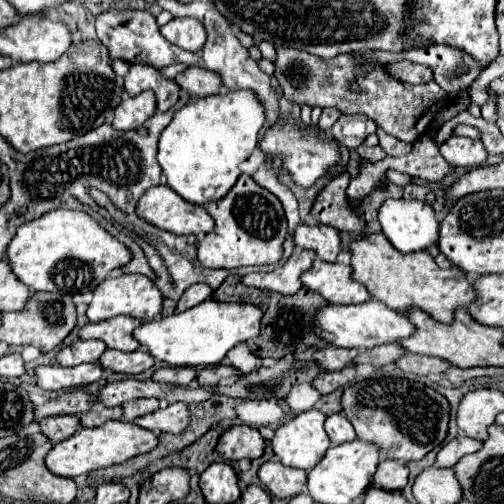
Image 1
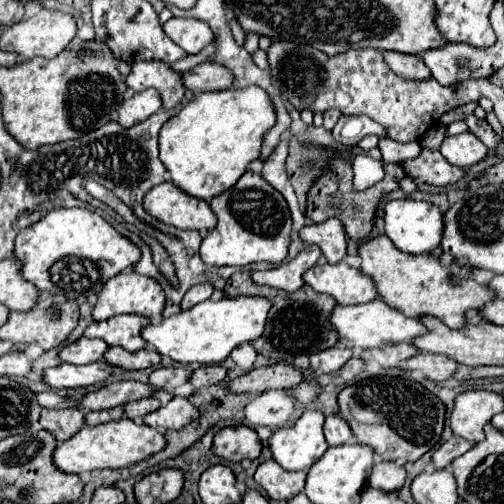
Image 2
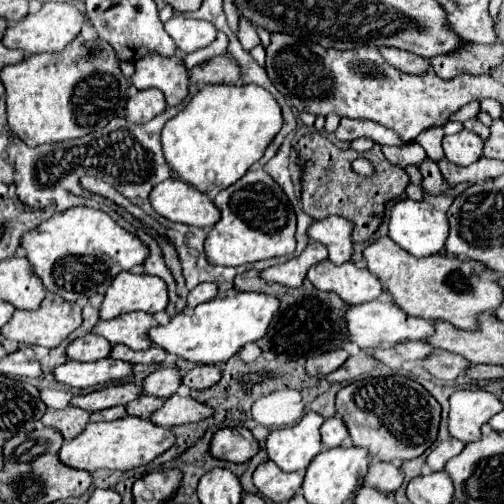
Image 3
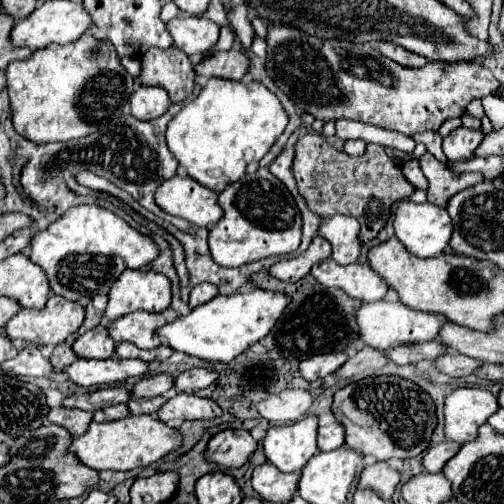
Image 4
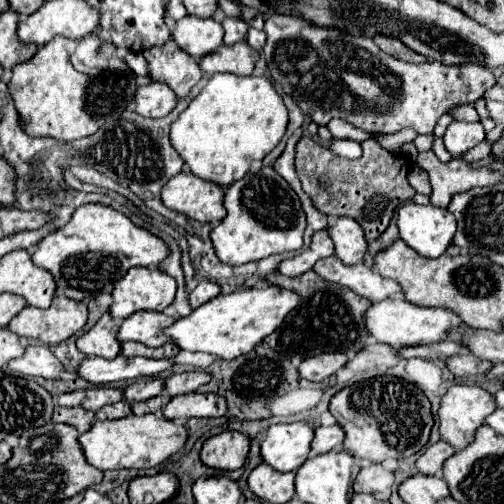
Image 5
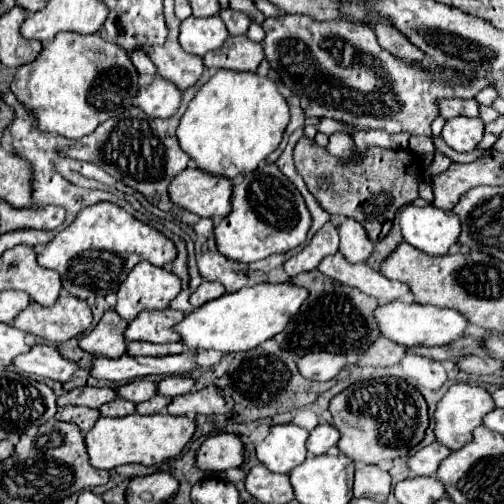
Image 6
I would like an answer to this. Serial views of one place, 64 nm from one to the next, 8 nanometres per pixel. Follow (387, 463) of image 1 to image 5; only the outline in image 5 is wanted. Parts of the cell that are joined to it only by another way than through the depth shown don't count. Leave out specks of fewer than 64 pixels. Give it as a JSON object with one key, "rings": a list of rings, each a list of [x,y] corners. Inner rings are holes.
{"rings":[[[370,464],[362,468],[354,482],[354,492],[374,494],[378,500],[388,500],[394,484],[394,472],[386,470],[382,464]]]}

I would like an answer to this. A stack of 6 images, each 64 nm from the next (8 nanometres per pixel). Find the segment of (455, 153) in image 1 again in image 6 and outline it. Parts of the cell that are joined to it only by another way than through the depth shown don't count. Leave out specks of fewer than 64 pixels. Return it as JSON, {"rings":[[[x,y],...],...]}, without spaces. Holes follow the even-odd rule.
{"rings":[[[458,116],[446,122],[442,130],[444,142],[458,152],[470,152],[474,150],[484,136],[484,124],[480,118],[466,118]]]}

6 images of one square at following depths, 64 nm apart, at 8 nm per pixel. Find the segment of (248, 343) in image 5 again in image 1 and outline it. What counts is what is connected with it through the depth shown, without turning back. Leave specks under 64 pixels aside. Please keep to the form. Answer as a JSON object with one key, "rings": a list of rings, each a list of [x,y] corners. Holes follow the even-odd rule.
{"rings":[[[206,300],[186,312],[140,324],[134,332],[134,338],[150,352],[152,358],[170,366],[216,366],[222,362],[230,348],[260,334],[262,314],[264,310],[252,304]]]}

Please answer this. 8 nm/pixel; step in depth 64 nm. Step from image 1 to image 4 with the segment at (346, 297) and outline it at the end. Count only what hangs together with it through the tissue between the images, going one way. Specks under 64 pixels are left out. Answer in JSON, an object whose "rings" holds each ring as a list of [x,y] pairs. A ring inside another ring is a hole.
{"rings":[[[332,258],[314,264],[310,276],[314,276],[314,280],[318,280],[318,284],[322,284],[324,288],[340,288],[348,296],[364,304],[384,298],[388,290],[384,280],[370,266],[362,264],[340,266]]]}

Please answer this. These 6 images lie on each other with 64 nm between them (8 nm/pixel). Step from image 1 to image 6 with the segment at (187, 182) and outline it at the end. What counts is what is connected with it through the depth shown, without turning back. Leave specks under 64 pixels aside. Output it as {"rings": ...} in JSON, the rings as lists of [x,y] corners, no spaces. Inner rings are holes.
{"rings":[[[218,70],[188,104],[176,136],[180,148],[194,160],[198,170],[234,180],[238,174],[256,170],[278,148],[288,122],[288,104],[278,90],[276,76]]]}

